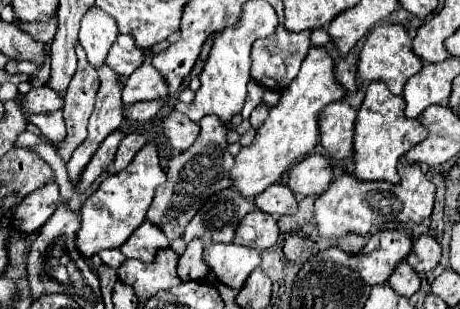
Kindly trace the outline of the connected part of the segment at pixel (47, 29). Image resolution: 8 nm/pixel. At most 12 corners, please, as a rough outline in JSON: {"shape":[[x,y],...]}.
{"shape":[[57,19],[47,23],[19,23],[33,39],[51,43]]}

